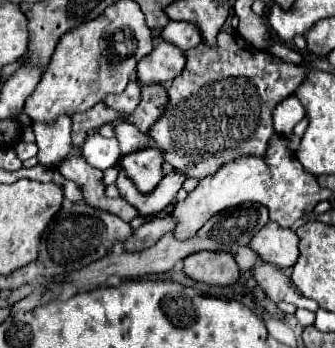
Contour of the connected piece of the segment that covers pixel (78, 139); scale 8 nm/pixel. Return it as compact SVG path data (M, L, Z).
M104 102L96 104L88 112L72 116L72 142L74 142L74 148L80 148L84 144L84 136L88 132L94 132L94 130L102 128L104 124L112 124L118 118L120 118L120 114L114 112L112 108L108 108Z

